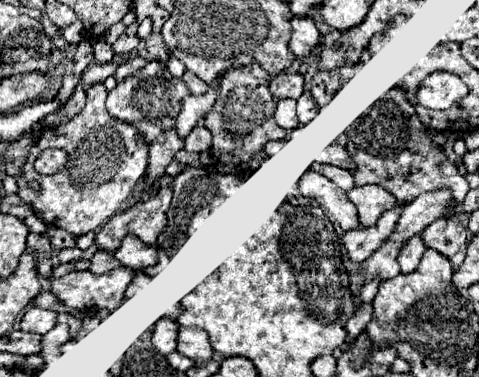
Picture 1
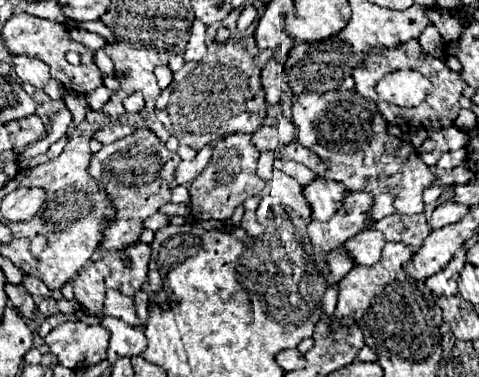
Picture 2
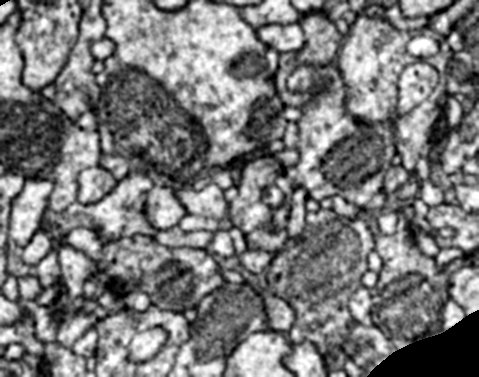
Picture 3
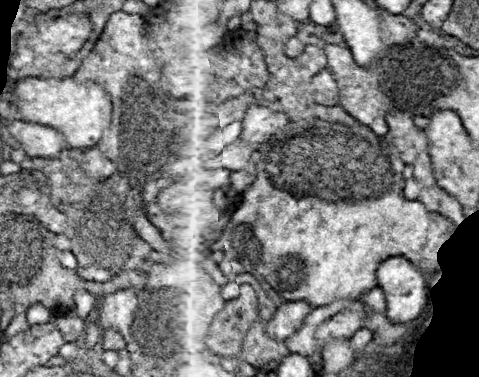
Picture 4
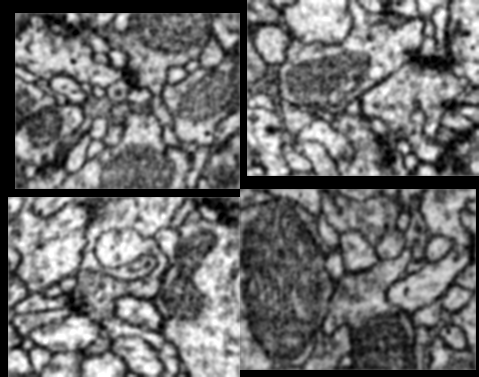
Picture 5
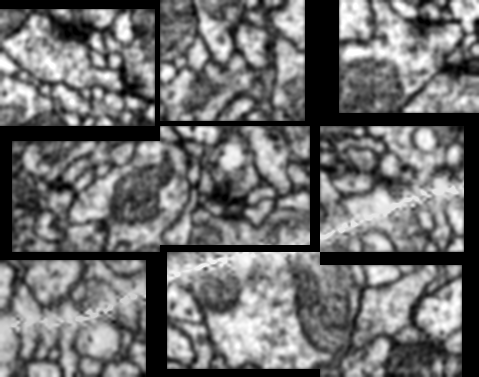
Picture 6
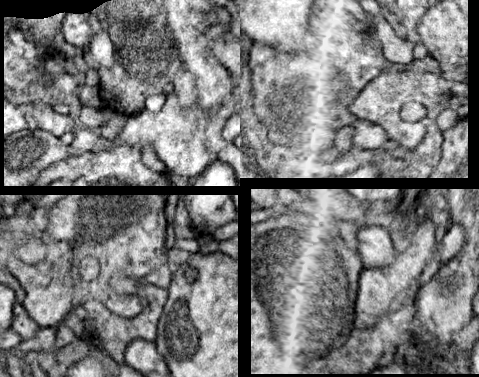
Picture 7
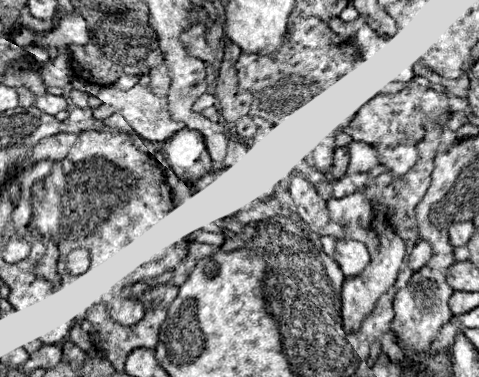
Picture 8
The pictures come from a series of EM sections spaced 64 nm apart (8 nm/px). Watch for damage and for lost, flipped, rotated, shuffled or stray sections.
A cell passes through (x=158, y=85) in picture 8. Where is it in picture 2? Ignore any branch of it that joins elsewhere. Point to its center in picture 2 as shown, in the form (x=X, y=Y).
(x=197, y=48)

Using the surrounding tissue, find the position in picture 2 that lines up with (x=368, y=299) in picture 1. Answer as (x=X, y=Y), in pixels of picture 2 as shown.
(x=332, y=292)

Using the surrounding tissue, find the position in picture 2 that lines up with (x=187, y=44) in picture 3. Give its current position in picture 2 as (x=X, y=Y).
(x=208, y=349)

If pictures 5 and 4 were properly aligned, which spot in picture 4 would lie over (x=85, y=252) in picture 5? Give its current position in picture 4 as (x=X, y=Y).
(x=221, y=368)

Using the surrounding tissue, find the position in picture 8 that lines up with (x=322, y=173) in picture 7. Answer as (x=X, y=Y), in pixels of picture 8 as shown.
(x=326, y=193)

